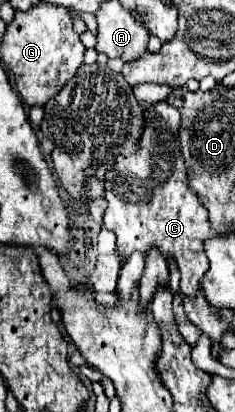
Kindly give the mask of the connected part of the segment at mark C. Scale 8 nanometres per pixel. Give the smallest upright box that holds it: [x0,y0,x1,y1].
[103,102,213,298]

